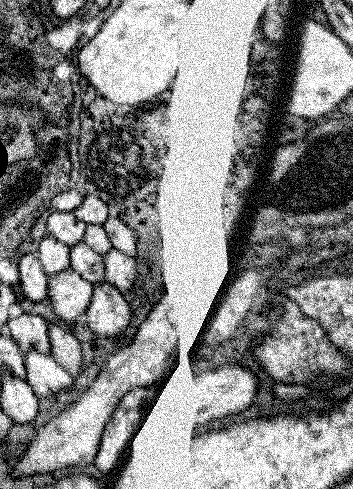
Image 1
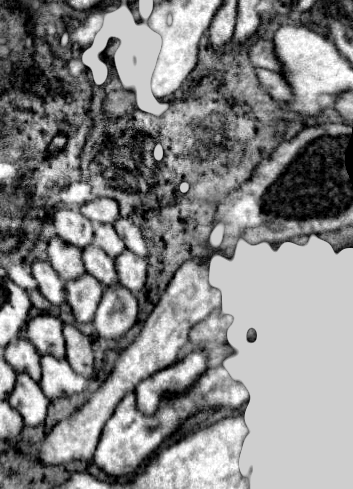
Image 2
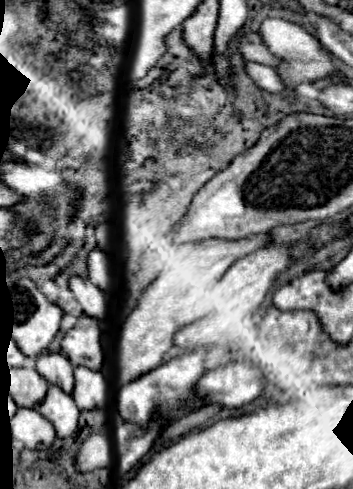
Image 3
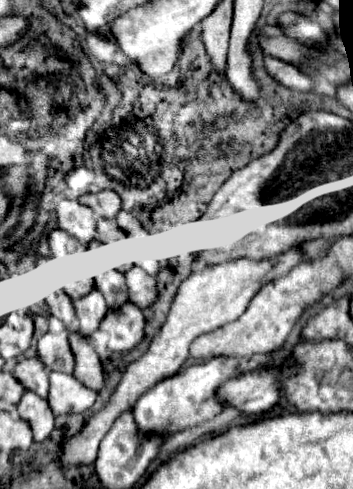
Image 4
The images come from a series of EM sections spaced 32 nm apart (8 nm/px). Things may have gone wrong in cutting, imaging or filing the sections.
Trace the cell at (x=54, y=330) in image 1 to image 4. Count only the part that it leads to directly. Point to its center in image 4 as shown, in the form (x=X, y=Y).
(x=88, y=368)

